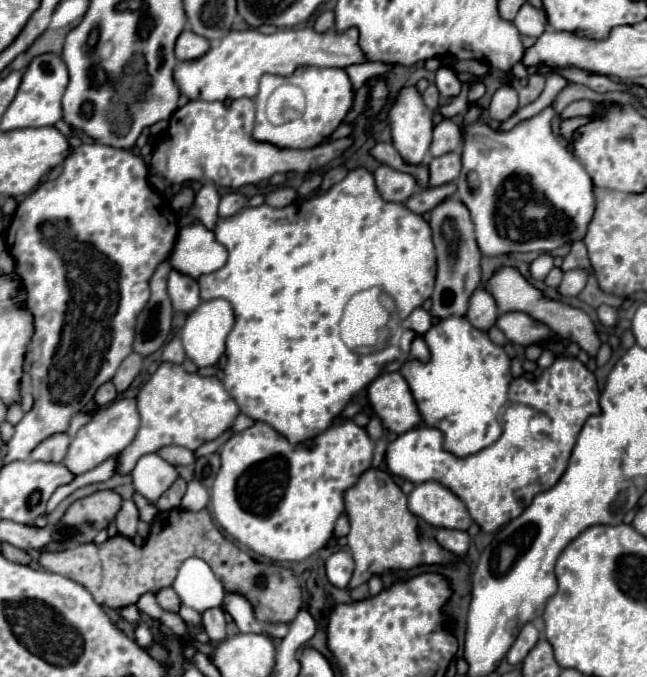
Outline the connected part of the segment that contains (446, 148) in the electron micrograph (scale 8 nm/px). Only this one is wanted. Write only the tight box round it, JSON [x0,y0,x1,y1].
[429,119,463,157]

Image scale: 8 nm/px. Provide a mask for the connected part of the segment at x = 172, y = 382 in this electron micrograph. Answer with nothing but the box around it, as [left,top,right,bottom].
[117,363,239,475]

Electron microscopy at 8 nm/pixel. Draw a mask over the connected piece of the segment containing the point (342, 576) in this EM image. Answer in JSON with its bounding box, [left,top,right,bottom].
[325,551,353,589]

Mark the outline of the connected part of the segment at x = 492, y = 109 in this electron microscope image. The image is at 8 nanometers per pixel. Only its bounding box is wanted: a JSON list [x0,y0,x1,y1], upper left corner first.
[489,85,517,121]

